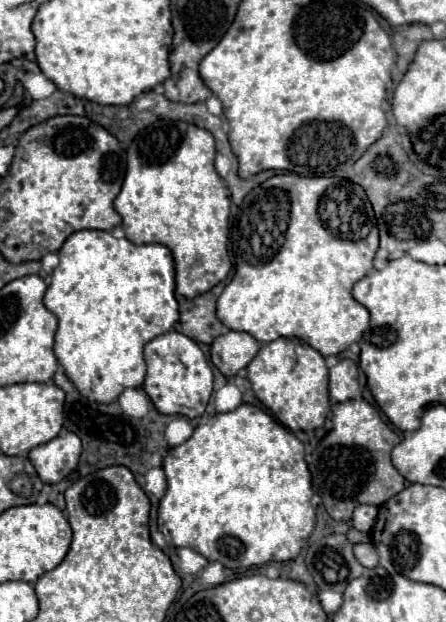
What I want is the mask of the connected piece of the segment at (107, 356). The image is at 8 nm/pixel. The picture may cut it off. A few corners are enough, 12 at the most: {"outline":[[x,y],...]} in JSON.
{"outline":[[73,232],[43,300],[81,396],[139,388],[173,254]]}

